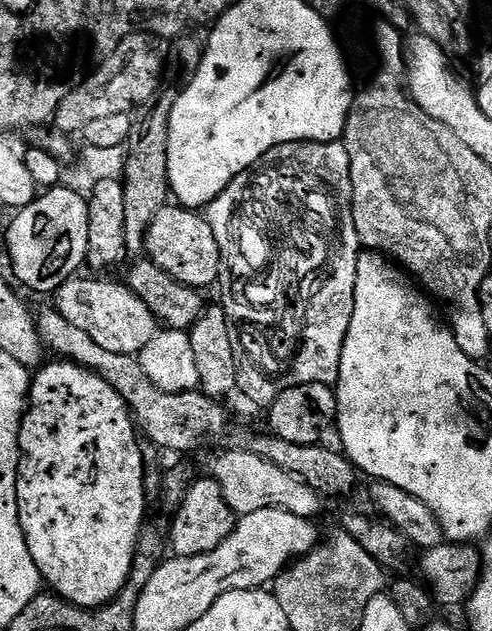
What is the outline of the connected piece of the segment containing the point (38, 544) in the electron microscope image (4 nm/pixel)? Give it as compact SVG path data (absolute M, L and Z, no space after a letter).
M55 361L59 363L48 362L46 365L40 366L38 370L34 372L31 381L31 394L27 401L27 409L23 412L23 424L19 430L19 480L17 481L17 509L19 510L19 520L21 521L21 529L25 533L25 541L29 545L29 553L33 557L33 561L37 565L42 582L47 583L52 592L58 593L62 598L68 599L69 602L77 604L79 607L86 607L88 609L98 609L105 604L110 603L111 600L116 599L118 595L123 592L123 586L125 581L131 575L131 566L135 560L135 546L140 541L141 532L139 530L143 527L143 514L147 511L147 498L149 498L149 492L145 486L145 466L143 467L143 451L139 448L139 439L135 436L137 433L137 424L130 411L127 410L125 401L117 393L117 389L113 389L113 385L109 385L109 381L102 379L100 375L90 371L87 367L80 367L78 363L70 361Z

